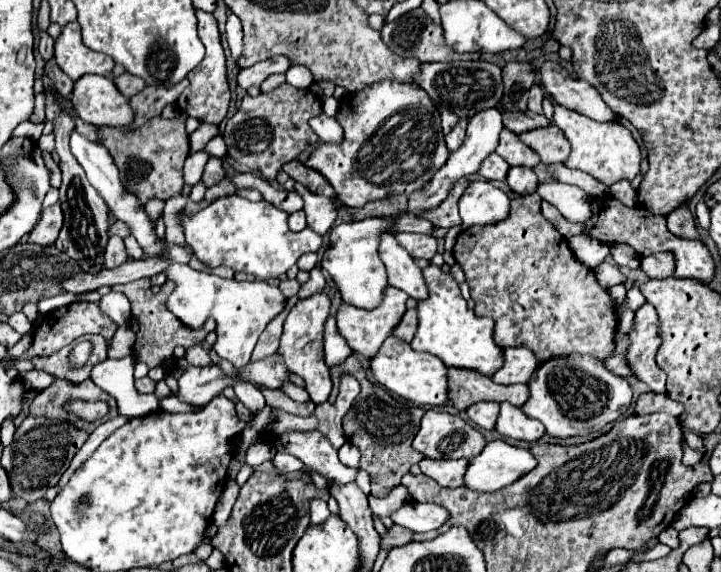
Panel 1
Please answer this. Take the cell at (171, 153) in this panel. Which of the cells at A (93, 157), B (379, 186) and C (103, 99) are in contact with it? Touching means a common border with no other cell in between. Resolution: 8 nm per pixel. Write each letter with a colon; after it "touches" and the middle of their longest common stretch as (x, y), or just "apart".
A: touches (119, 174)
B: apart
C: touches (115, 128)

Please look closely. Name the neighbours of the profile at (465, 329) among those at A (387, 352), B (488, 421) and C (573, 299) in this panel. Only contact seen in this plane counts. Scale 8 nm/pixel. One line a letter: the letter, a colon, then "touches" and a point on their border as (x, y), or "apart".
A: touches (429, 354)
B: apart
C: touches (493, 327)

